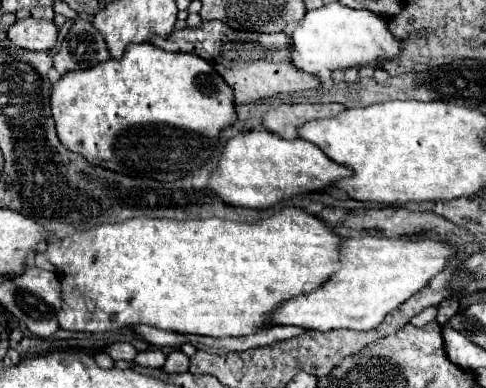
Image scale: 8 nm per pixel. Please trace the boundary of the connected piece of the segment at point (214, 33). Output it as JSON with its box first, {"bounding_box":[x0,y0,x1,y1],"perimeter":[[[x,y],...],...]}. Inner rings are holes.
{"bounding_box":[152,21,320,105],"perimeter":[[[204,21],[194,29],[180,29],[168,37],[154,37],[152,45],[172,53],[194,53],[206,59],[234,89],[236,105],[320,87],[316,75],[294,69],[290,63],[290,39],[284,33],[258,33],[258,43],[254,43],[246,31],[234,31],[222,21]]]}

